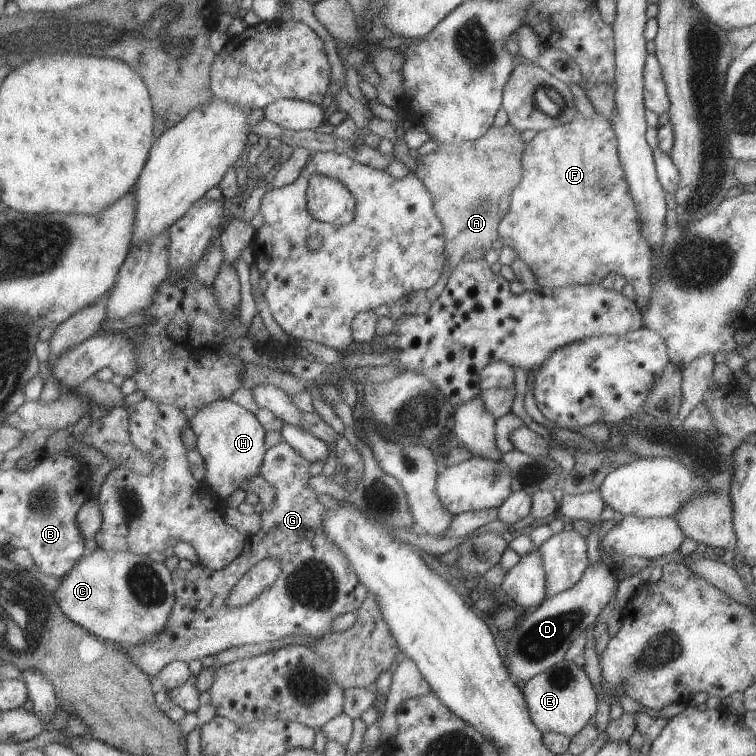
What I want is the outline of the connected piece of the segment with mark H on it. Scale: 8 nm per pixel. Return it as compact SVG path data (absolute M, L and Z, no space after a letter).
M231 399L218 400L201 407L192 416L191 428L197 436L197 448L206 458L208 473L205 483L221 503L240 488L244 480L260 474L268 451L265 446L267 432L254 412Z

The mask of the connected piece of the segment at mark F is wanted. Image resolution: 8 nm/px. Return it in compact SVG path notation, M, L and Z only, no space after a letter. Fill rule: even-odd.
M594 110L590 118L577 113L564 125L537 131L521 157L522 179L513 189L508 211L497 225L502 244L514 250L533 273L539 287L600 284L609 273L621 275L634 288L634 301L646 309L651 292L651 250L641 236L638 216L616 151L610 122Z

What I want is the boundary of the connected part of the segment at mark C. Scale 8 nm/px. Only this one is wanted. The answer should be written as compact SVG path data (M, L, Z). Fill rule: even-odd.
M101 547L84 556L72 571L61 579L60 587L53 594L54 600L71 620L103 640L126 647L136 647L156 639L167 628L167 621L176 603L176 586L172 571L164 563L154 561L150 555L108 551Z

